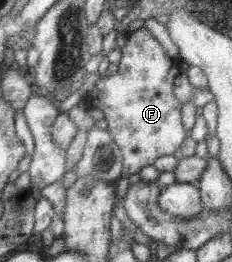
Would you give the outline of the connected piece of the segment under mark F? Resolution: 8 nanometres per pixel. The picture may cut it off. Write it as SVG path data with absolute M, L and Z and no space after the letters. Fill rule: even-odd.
M144 26L133 33L125 32L119 46L121 58L117 73L101 76L89 97L91 107L102 111L107 133L121 151L123 169L120 175L128 177L157 158L175 153L189 131L181 124L181 104L173 95L174 79L180 74L176 59L167 55Z

